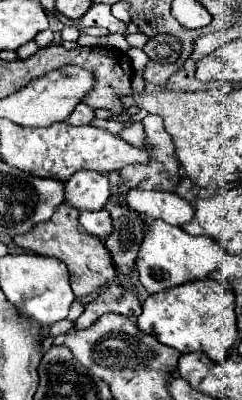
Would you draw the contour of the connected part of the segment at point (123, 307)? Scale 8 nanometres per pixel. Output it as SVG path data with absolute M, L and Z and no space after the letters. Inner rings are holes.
M112 284L106 292L102 292L94 302L90 302L84 310L84 314L76 320L76 328L84 330L90 324L98 320L104 312L116 312L124 316L138 316L140 314L140 302L134 290L128 290L120 284Z

